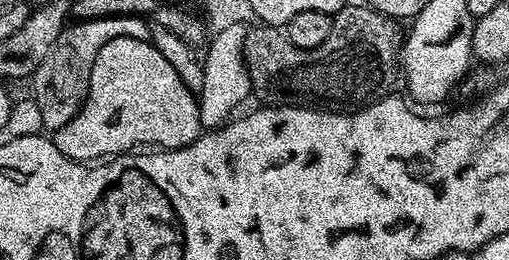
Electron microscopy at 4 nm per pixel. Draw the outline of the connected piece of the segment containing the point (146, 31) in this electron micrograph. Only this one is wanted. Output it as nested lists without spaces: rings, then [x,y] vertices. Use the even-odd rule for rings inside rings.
[[[104,17],[90,21],[76,21],[67,24],[57,42],[42,63],[35,69],[30,84],[32,84],[32,99],[38,103],[42,114],[45,130],[55,133],[68,122],[72,121],[80,112],[80,108],[88,95],[90,71],[93,70],[98,51],[116,38],[132,37],[151,40],[151,24],[141,17]]]

